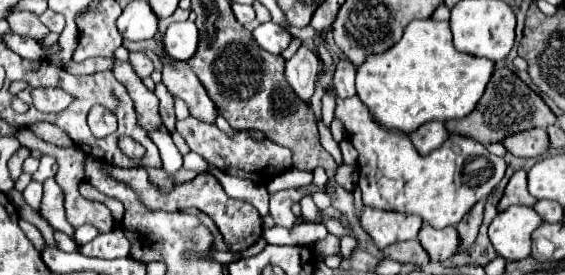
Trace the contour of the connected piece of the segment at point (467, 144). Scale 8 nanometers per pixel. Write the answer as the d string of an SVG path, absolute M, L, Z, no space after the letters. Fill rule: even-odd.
M357 96L347 100L337 98L335 116L343 122L347 138L359 152L359 186L365 206L417 214L433 228L453 226L475 202L487 198L505 176L505 160L487 152L481 142L465 136L451 136L443 146L421 156L407 134L385 130L385 126L375 122L369 108ZM479 158L487 158L485 170L477 170L475 164ZM465 160L467 174L463 174Z

